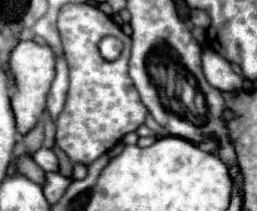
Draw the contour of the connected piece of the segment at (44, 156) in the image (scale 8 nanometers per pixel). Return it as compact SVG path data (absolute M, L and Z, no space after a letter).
M39 148L39 150L33 154L33 160L35 160L45 172L59 172L57 156L55 156L53 150L49 150L49 148Z

